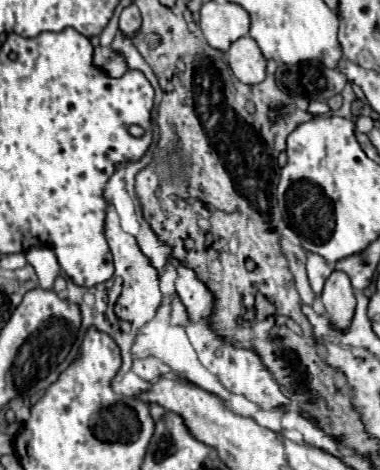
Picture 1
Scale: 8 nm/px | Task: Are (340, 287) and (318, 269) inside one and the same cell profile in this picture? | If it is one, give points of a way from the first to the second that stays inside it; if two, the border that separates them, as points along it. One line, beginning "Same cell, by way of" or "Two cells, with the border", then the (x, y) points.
Two cells, with the border (319, 298), (321, 296), (321, 293), (323, 292), (323, 285), (325, 284), (327, 277), (329, 277), (329, 275), (334, 271), (334, 269)

